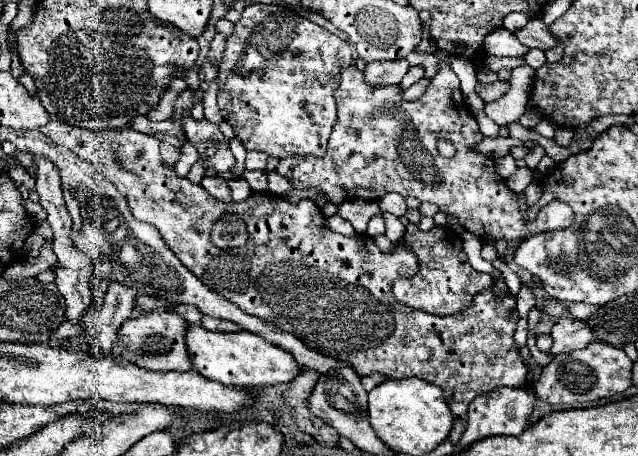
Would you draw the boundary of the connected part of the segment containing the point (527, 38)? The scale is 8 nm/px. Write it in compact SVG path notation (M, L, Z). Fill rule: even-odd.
M537 17L537 19L531 19L517 35L515 35L523 45L531 47L531 49L553 49L557 45L557 39L555 35L549 31L549 27Z

